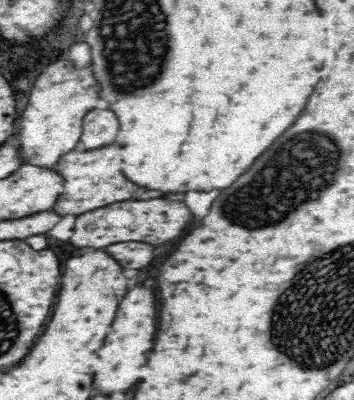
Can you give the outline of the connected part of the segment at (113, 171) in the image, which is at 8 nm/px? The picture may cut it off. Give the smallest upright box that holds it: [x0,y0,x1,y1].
[56,140,152,214]

